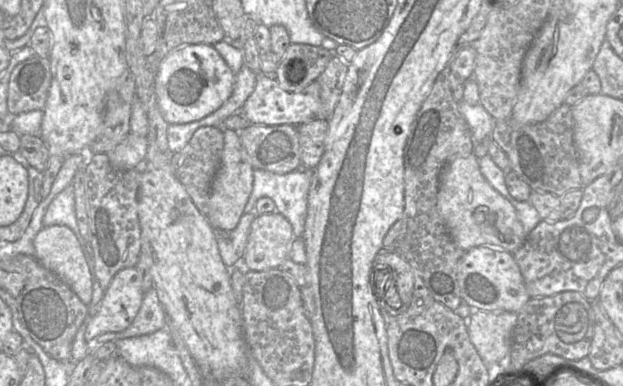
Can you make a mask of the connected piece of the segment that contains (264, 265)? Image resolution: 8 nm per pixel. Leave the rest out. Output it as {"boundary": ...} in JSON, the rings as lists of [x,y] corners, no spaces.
{"boundary":[[[280,213],[259,214],[251,224],[243,265],[250,271],[276,268],[289,258],[296,237]]]}

